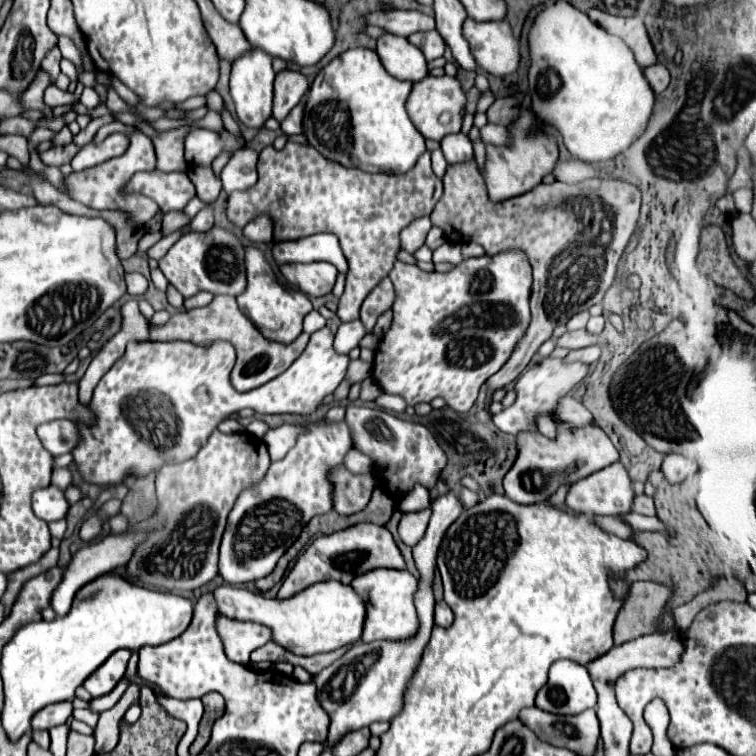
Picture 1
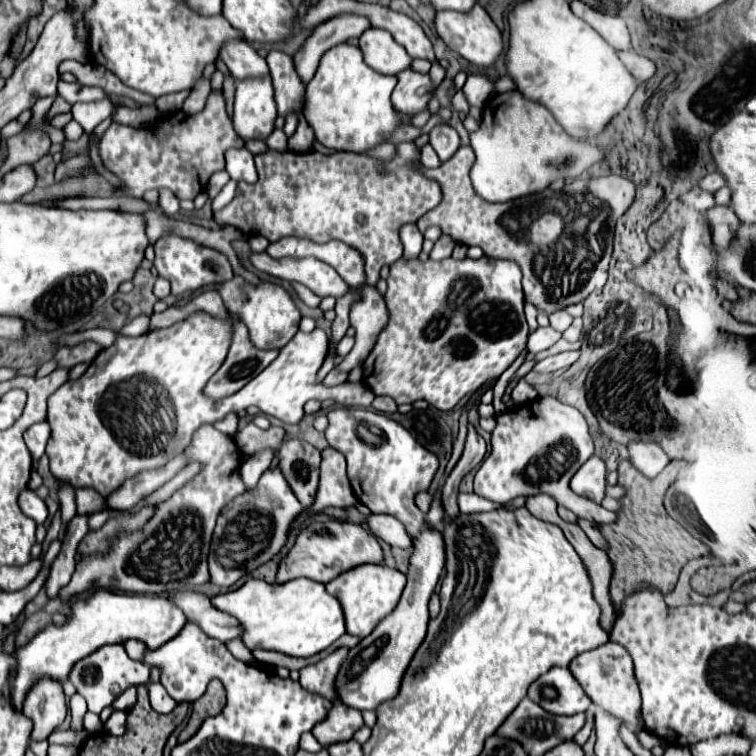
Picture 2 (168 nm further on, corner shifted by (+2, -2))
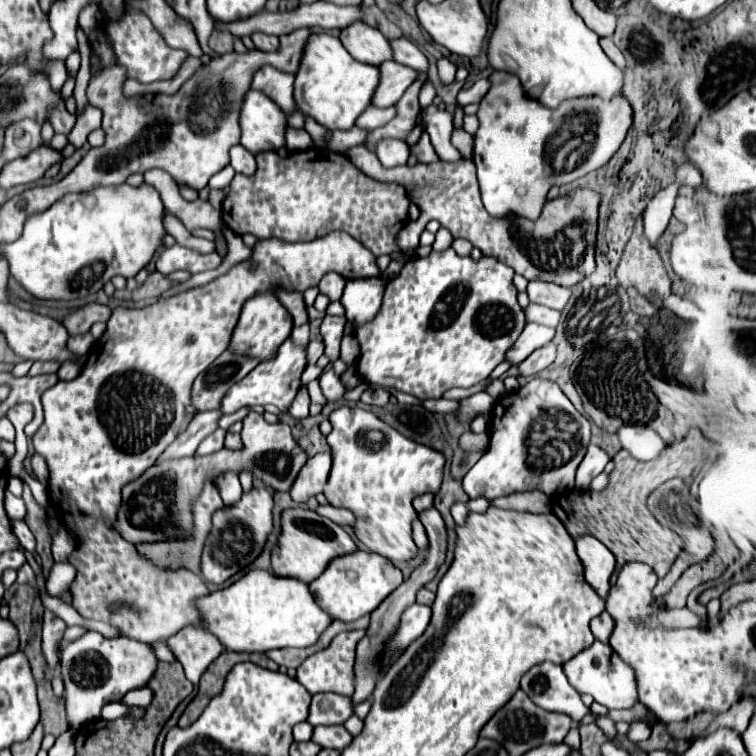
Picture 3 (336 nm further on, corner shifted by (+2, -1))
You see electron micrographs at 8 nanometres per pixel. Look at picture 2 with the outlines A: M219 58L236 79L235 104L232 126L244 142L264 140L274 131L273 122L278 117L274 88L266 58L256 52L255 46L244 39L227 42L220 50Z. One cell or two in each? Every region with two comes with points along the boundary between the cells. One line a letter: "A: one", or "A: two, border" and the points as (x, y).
A: two, border (269, 77), (247, 78), (236, 81)

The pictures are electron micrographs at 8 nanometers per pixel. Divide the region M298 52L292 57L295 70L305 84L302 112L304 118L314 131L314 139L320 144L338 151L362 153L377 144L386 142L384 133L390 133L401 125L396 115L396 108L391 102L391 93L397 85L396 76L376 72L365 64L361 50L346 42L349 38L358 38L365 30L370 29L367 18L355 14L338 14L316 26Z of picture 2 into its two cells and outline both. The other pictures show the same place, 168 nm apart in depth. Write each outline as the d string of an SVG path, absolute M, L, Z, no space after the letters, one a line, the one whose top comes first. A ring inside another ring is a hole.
M338 14L316 26L298 52L292 57L295 70L304 84L315 74L325 51L347 41L358 38L370 29L367 18L355 14Z
M345 41L325 51L313 78L305 84L302 103L303 116L314 131L314 139L328 148L354 153L365 152L377 144L386 142L383 134L390 133L401 125L401 121L396 115L396 108L393 108L391 102L391 93L393 93L395 85L397 85L396 76L380 74L367 66L361 50L355 45Z

